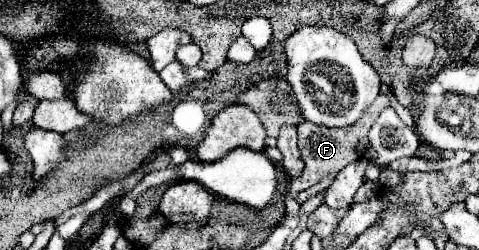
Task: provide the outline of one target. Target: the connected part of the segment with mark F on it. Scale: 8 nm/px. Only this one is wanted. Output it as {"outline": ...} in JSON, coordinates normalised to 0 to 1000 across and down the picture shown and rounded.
{"outline":[[[789,380],[785,404],[768,428],[768,444],[743,492],[735,492],[735,508],[689,516],[689,508],[668,508],[660,492],[630,484],[622,500],[622,588],[630,604],[630,636],[635,636],[639,668],[635,668],[635,684],[622,708],[608,716],[605,784],[618,800],[618,772],[622,764],[660,740],[668,716],[676,716],[685,700],[697,700],[710,676],[718,676],[727,652],[752,636],[764,612],[764,596],[772,588],[772,572],[768,572],[768,524],[772,524],[777,492],[785,484],[785,468],[793,460],[793,444],[802,428],[814,428],[814,388],[810,380]]]}

